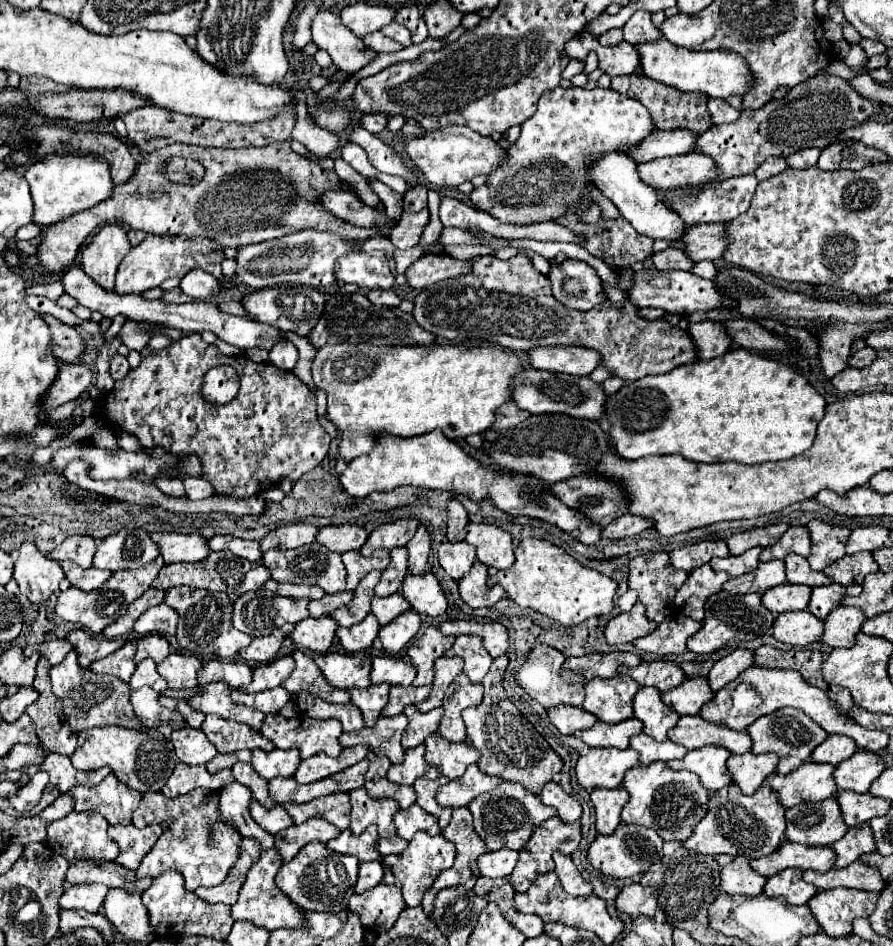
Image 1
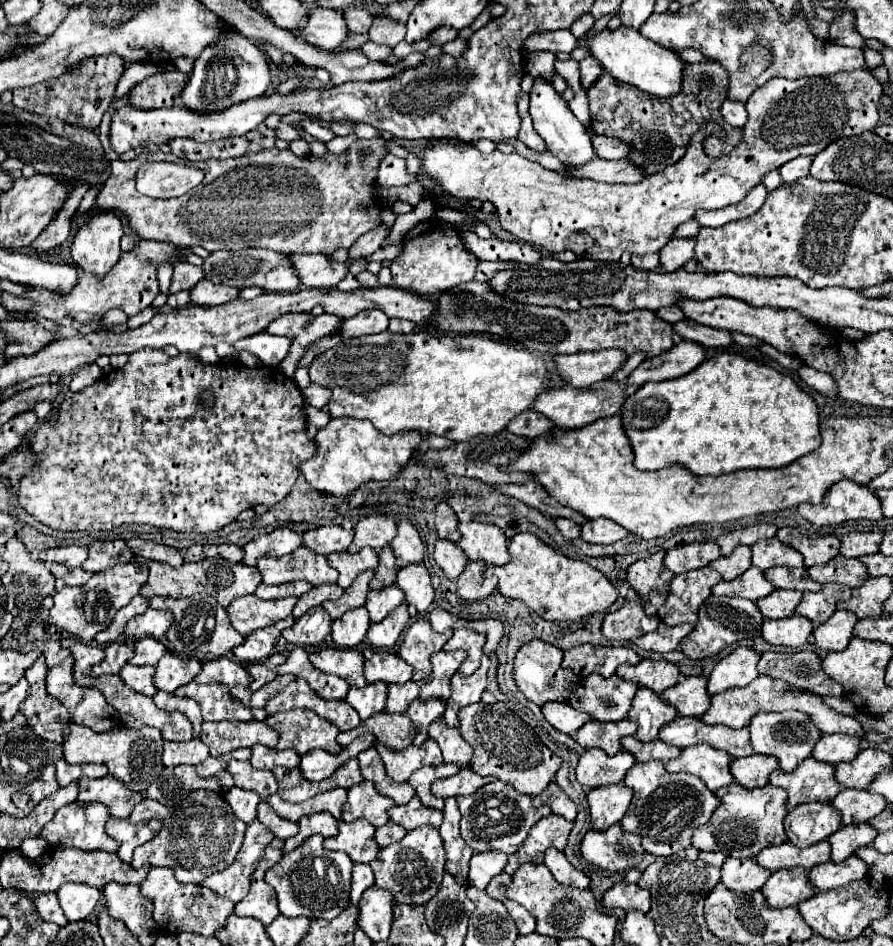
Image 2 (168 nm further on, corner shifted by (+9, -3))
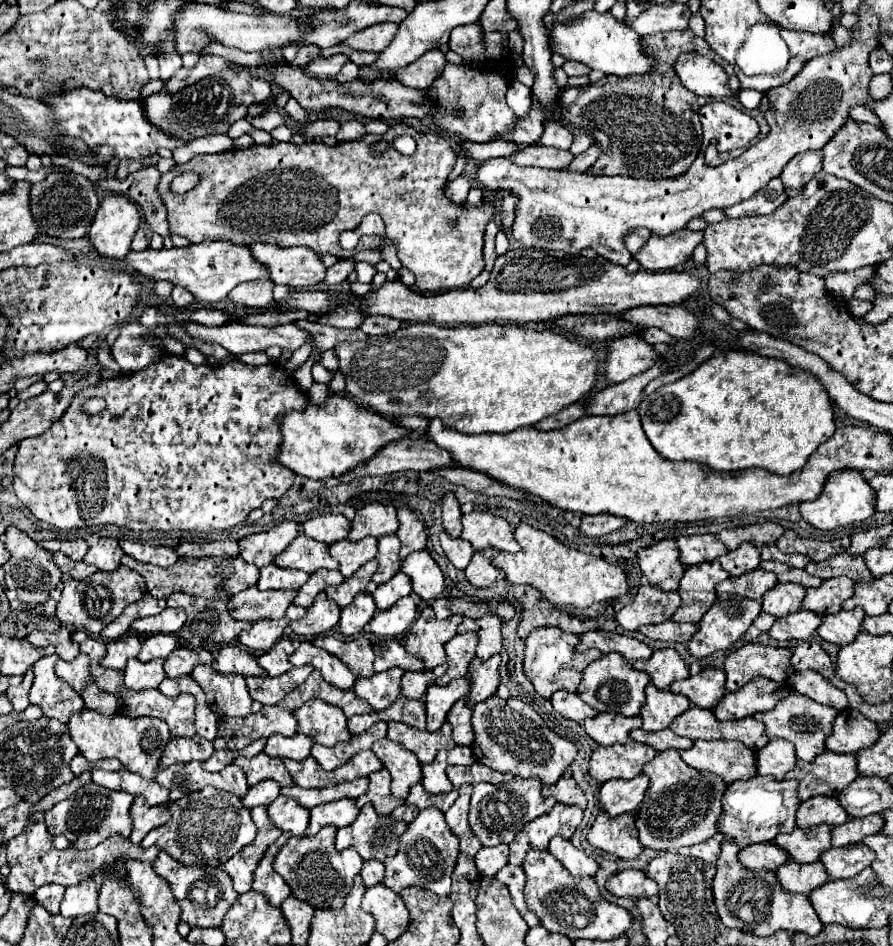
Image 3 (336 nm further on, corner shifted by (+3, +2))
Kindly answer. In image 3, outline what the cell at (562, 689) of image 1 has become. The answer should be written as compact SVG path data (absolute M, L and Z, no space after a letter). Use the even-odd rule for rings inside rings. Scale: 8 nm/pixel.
M536 628L530 632L530 636L526 638L526 656L524 656L524 674L528 676L528 680L532 682L532 686L536 688L536 692L542 698L550 698L556 690L568 690L568 692L576 692L580 682L582 682L582 672L588 666L590 660L600 658L602 654L596 650L588 650L584 654L576 652L578 638L574 634L568 634L564 630L558 628Z

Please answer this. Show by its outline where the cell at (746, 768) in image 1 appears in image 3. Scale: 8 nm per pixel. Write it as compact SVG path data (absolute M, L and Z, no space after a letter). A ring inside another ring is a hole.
M770 740L756 752L756 774L760 776L772 776L774 780L780 780L794 764L796 754L792 744L786 740Z

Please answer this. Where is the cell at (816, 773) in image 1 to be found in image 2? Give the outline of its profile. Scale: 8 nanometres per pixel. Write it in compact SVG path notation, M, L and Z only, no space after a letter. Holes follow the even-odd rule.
M814 757L804 759L790 773L782 773L780 769L776 769L770 775L770 785L788 791L788 809L812 801L832 803L842 789L834 777L834 767L828 763L820 763Z

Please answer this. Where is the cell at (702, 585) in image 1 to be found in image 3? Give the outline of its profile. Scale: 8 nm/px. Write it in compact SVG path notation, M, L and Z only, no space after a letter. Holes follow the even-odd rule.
M718 560L714 562L702 562L686 568L678 594L682 598L682 604L678 606L676 614L672 616L674 622L692 622L698 624L700 618L706 614L706 610L716 600L714 586L722 580L726 580L730 574L720 566Z

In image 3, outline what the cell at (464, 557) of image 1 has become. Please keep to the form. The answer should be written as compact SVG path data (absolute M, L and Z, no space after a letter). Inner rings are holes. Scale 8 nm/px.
M442 532L442 534L440 534L440 544L442 544L442 550L444 550L446 558L448 558L456 568L464 570L464 568L470 564L474 550L472 550L472 546L470 546L466 540L462 540L462 538L456 538L456 540L454 540L454 538L450 538L446 532Z

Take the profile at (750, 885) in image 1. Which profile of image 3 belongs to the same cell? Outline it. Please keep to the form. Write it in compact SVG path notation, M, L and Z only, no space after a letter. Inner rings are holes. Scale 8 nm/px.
M750 844L748 848L742 848L738 852L740 864L744 868L756 870L756 872L776 872L778 866L782 866L788 860L788 854L782 848L776 848L776 844Z

